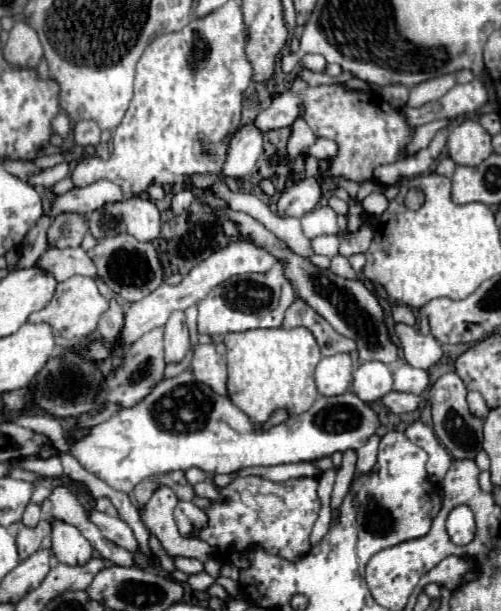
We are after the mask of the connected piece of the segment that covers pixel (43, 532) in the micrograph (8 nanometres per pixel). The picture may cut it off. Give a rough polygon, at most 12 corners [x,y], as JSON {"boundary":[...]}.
{"boundary":[[51,520],[35,528],[17,524],[19,560],[37,552],[51,536]]}

